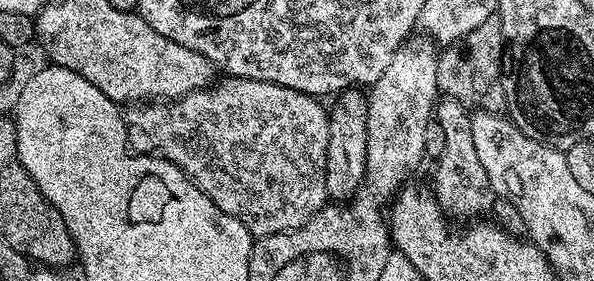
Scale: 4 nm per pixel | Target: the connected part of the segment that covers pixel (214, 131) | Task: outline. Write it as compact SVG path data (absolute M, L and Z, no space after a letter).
M225 76L224 81L217 80L207 89L195 89L185 97L175 99L160 99L155 103L136 103L123 110L122 116L128 126L128 143L137 153L147 153L154 157L162 157L165 161L174 163L185 175L198 186L226 215L230 215L248 228L253 238L269 237L275 233L289 233L300 229L314 214L323 209L328 201L326 191L326 139L328 138L329 114L320 106L317 98L291 89L285 85L275 85L269 81L255 81L245 77Z

